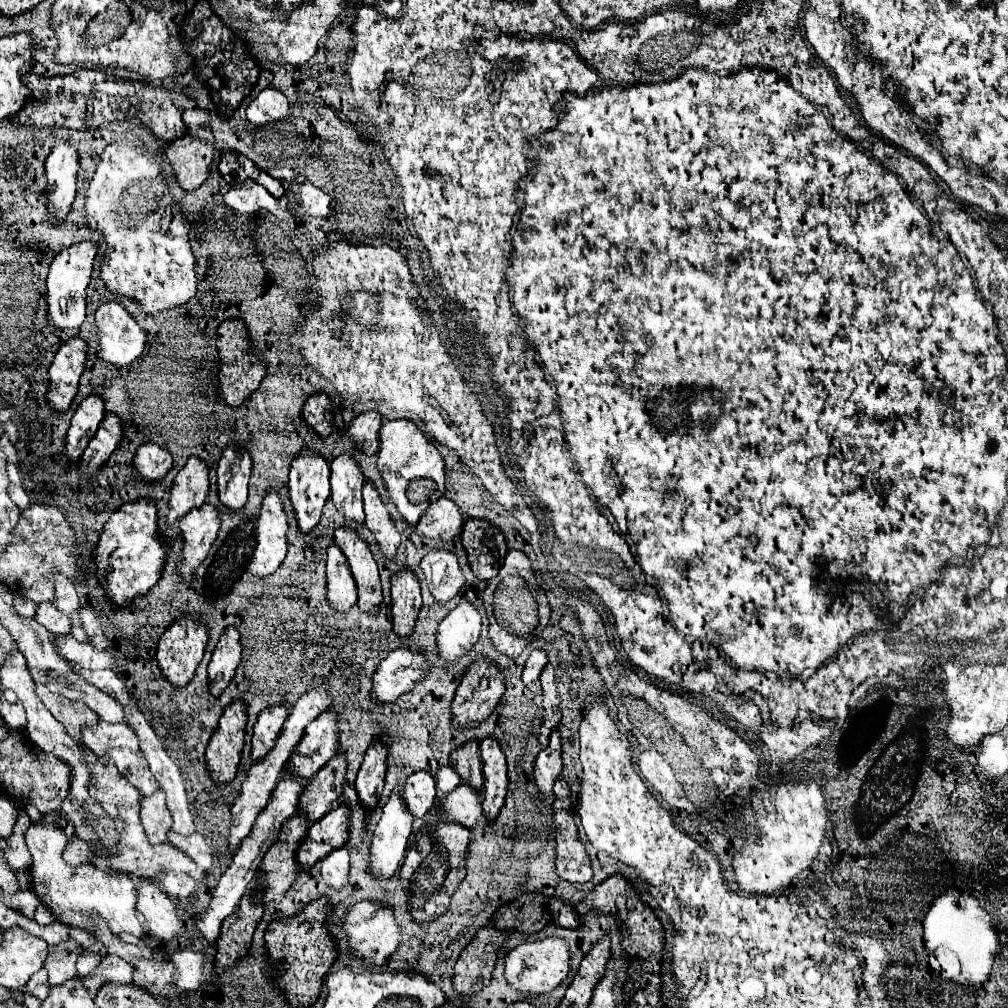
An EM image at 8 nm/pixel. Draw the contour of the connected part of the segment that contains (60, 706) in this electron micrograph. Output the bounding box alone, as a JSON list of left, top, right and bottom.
[38,692,100,738]

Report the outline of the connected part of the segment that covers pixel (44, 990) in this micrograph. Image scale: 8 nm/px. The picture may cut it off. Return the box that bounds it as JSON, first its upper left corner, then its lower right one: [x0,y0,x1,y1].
[26,968,48,1000]

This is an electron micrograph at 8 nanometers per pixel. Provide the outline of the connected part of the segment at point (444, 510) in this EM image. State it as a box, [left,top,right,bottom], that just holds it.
[416,498,462,542]

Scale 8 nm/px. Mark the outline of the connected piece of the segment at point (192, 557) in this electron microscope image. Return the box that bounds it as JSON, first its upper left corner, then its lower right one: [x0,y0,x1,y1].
[176,504,220,584]

